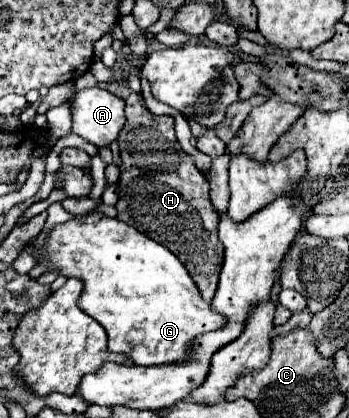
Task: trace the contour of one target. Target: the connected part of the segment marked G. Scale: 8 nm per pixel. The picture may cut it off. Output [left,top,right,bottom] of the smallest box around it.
[36,210,224,364]

